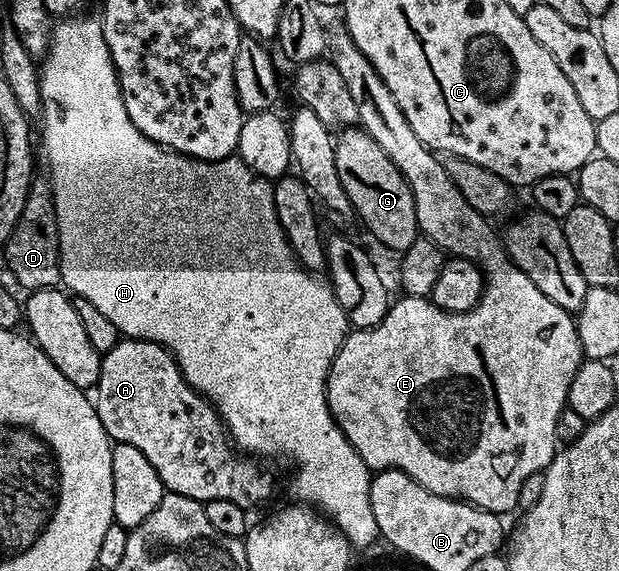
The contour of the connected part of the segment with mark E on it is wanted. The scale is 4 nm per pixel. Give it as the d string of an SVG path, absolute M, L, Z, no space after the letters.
M338 31L331 37L331 60L333 65L343 75L343 83L351 91L351 96L355 98L355 108L359 110L359 125L366 133L383 147L387 159L399 167L403 179L411 187L411 195L415 199L415 211L417 212L417 227L424 236L430 237L440 249L444 249L446 254L454 257L466 257L475 262L485 275L485 290L479 299L479 303L471 311L466 313L442 313L436 307L429 309L397 309L390 307L387 315L378 325L370 329L353 329L345 334L345 342L339 347L335 359L329 368L329 381L325 384L325 394L329 400L329 410L336 421L337 426L347 435L351 447L359 451L363 463L371 471L380 471L383 469L398 469L407 474L419 487L427 487L435 495L443 495L468 501L470 505L478 505L481 509L486 509L488 513L506 515L512 509L518 508L517 500L519 499L519 487L523 487L523 479L528 479L531 475L540 473L553 462L553 457L559 451L559 442L557 440L557 424L559 423L559 411L567 408L568 388L571 387L572 380L575 379L576 371L583 362L581 344L577 334L577 323L572 312L564 310L543 295L539 288L531 283L527 274L520 270L515 262L509 257L506 246L503 244L500 236L493 234L493 229L488 225L486 214L475 211L467 199L455 187L455 183L449 177L449 170L443 164L442 158L434 150L428 148L415 131L411 131L411 123L399 111L399 103L395 103L395 95L387 91L387 83L379 79L379 71L371 67L367 55L355 47L355 43L350 39L348 33Z

